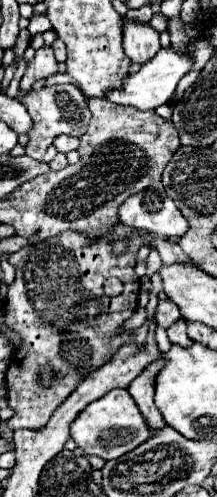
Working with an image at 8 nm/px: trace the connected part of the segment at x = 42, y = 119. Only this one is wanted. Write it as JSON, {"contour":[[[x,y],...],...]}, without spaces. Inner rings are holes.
{"contour":[[[62,84],[62,86],[52,86],[52,88],[42,88],[42,90],[32,90],[28,94],[24,94],[24,106],[32,118],[32,132],[28,132],[28,146],[26,146],[26,154],[40,160],[44,156],[44,152],[48,150],[48,146],[52,144],[52,140],[60,134],[68,134],[68,136],[82,136],[88,128],[90,122],[90,110],[88,110],[88,102],[86,96],[74,86],[74,84]]]}

